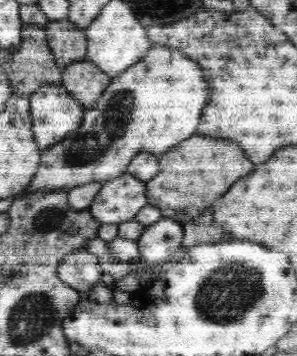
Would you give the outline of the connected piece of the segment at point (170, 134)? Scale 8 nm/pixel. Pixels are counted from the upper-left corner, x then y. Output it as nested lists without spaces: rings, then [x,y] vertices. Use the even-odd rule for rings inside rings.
[[[155,42],[138,63],[112,78],[109,87],[85,112],[80,128],[66,136],[61,143],[54,144],[42,151],[41,165],[32,183],[16,196],[22,197],[26,192],[40,188],[50,190],[66,188],[69,191],[78,185],[86,185],[87,182],[102,181],[105,183],[120,177],[127,173],[128,165],[132,157],[136,157],[136,153],[145,151],[160,156],[163,152],[197,134],[198,121],[201,121],[200,115],[203,113],[202,107],[209,103],[210,95],[212,95],[212,87],[210,87],[210,82],[204,81],[202,77],[200,62],[194,61],[181,51]]]

